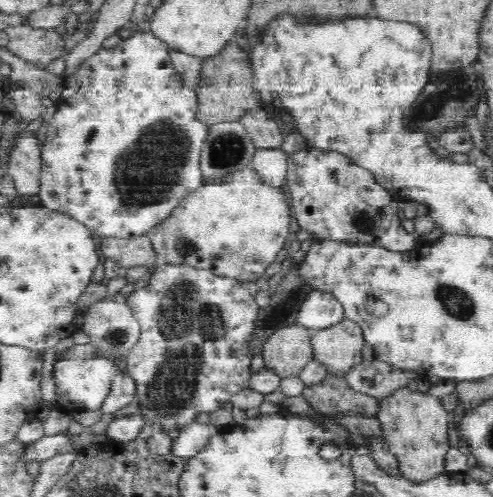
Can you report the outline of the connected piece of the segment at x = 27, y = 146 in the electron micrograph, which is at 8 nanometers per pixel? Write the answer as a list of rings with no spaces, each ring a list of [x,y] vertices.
[[[22,132],[9,156],[8,170],[18,195],[34,195],[40,190],[43,169],[41,146],[33,133]]]

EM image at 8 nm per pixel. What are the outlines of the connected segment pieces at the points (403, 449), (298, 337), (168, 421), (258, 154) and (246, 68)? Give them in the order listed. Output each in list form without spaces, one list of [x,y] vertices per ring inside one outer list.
[[[407,384],[398,386],[388,396],[379,399],[377,419],[384,431],[386,446],[398,458],[404,478],[424,481],[445,473],[443,465],[449,450],[447,430],[450,418],[442,399],[428,392],[412,390]]]
[[[298,323],[279,328],[262,342],[265,368],[274,371],[281,378],[298,377],[302,368],[312,361],[310,340],[311,330]]]
[[[170,263],[156,266],[151,271],[148,281],[149,283],[145,287],[135,289],[127,298],[126,303],[139,320],[141,335],[138,342],[128,352],[126,357],[127,368],[125,370],[136,383],[136,398],[140,406],[140,412],[136,414],[140,415],[144,422],[152,424],[154,430],[169,432],[170,430],[179,430],[191,423],[200,412],[214,412],[214,410],[222,408],[229,403],[232,394],[239,393],[249,386],[249,380],[254,376],[254,372],[252,372],[252,357],[254,354],[252,342],[261,309],[255,299],[259,288],[255,281],[240,282],[233,278],[218,277],[208,270],[197,269],[190,265]]]
[[[257,149],[254,153],[251,168],[254,169],[260,180],[271,187],[285,188],[287,184],[288,155],[282,149]]]
[[[228,44],[215,57],[204,59],[201,63],[200,108],[197,108],[197,119],[202,124],[210,126],[221,122],[241,121],[246,114],[263,110],[266,101],[255,86],[251,58],[238,44]]]

